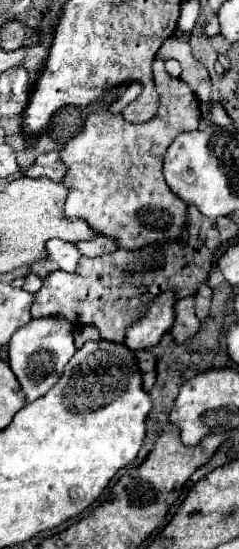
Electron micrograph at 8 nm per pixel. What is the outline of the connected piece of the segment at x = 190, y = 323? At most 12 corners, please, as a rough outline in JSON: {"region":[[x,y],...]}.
{"region":[[193,296],[175,304],[171,336],[185,342],[199,330]]}

